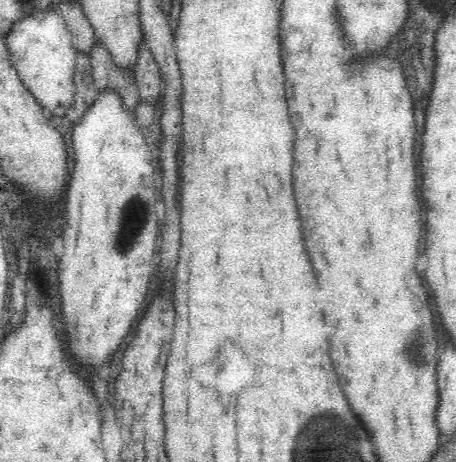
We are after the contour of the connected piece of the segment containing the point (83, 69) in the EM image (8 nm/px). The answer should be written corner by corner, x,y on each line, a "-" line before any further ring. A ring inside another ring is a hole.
77,52
73,82
76,91
75,101
72,102
65,116
76,123
83,117
84,111
90,107
99,91
94,82
93,67
88,54

